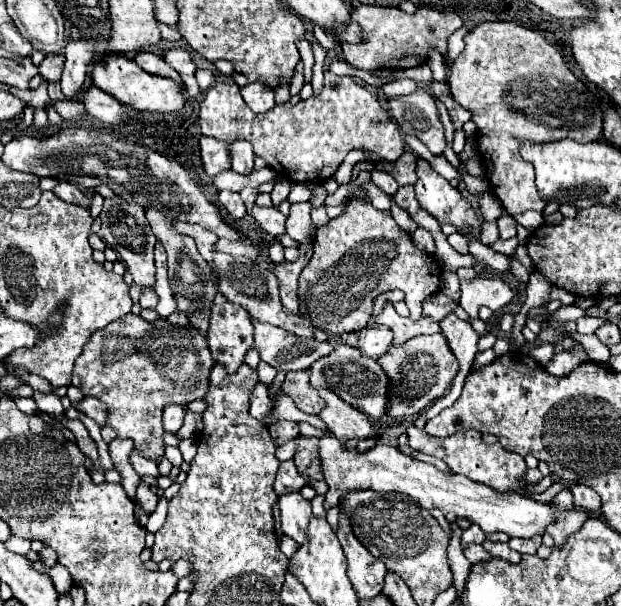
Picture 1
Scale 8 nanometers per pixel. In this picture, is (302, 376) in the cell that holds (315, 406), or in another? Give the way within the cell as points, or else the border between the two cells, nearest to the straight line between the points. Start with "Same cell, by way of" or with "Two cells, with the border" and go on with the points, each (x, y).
Same cell, by way of (307, 391)

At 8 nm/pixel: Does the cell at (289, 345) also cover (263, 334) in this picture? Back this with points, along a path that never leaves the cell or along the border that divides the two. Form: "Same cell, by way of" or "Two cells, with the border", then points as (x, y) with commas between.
Same cell, by way of (276, 342)

